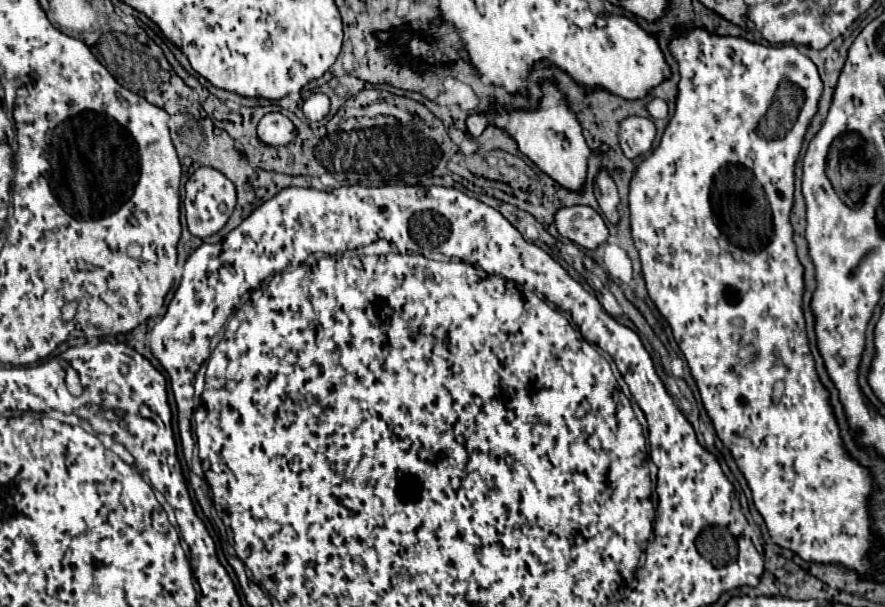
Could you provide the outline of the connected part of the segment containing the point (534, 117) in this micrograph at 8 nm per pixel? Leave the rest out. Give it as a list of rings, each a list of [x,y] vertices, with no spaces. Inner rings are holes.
[[[543,85],[545,97],[541,101],[541,107],[537,111],[503,111],[497,103],[491,107],[491,113],[487,115],[471,115],[467,119],[467,129],[473,139],[477,139],[483,129],[489,123],[497,123],[505,131],[509,131],[511,137],[517,139],[521,153],[525,153],[543,173],[557,175],[557,183],[567,191],[581,191],[587,179],[587,157],[591,155],[591,149],[587,147],[581,127],[575,119],[575,115],[569,111],[569,107],[563,105],[563,95],[557,91],[555,85]]]

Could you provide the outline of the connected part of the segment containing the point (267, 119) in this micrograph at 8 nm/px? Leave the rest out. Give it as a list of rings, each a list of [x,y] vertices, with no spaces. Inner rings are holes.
[[[267,113],[257,127],[257,135],[261,139],[261,143],[271,145],[271,147],[281,147],[291,143],[291,139],[295,139],[297,129],[295,125],[281,113]]]

